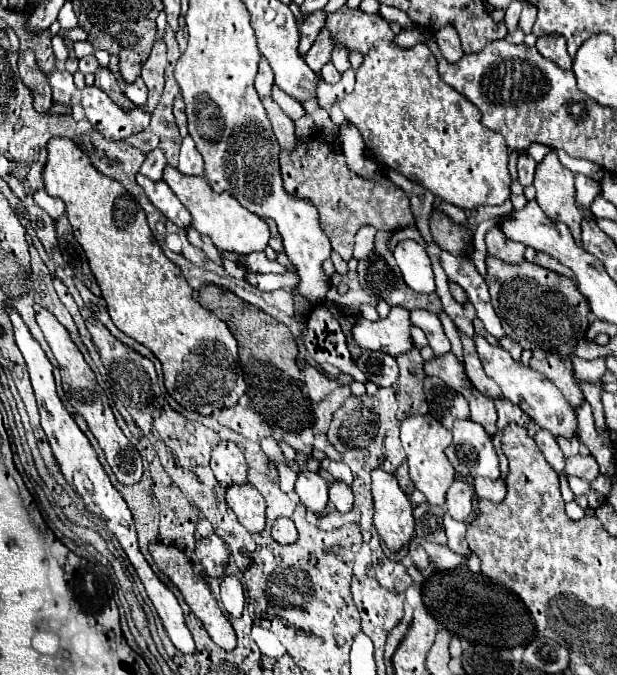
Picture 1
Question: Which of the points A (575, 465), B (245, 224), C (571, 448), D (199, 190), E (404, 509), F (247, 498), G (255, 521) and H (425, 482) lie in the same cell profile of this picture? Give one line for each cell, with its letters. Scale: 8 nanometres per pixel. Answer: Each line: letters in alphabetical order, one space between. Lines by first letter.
A
B D
C
E
F G
H

